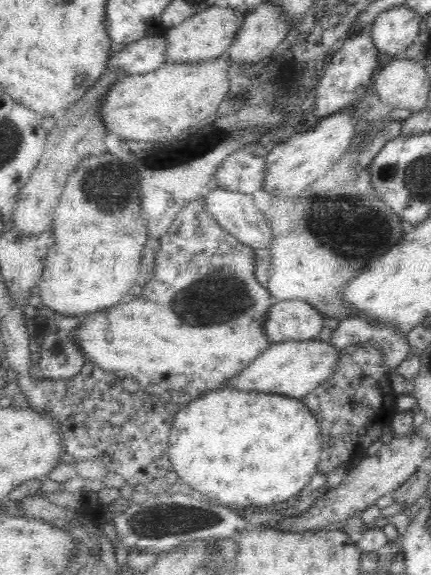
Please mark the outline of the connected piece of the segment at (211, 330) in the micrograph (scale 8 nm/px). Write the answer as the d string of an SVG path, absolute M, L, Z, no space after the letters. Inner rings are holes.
M205 195L195 199L188 199L186 205L178 211L169 231L157 242L155 252L158 252L156 258L152 258L152 270L150 276L143 282L142 290L139 292L140 298L130 296L126 299L128 304L116 304L114 308L106 308L96 311L92 314L86 314L81 317L73 326L66 330L70 332L70 338L77 344L77 348L85 355L87 361L96 364L99 368L113 373L116 377L124 380L133 387L140 388L150 394L155 394L167 404L173 407L183 407L190 401L201 397L208 391L218 391L227 382L242 370L249 366L271 343L264 335L262 324L266 320L266 312L272 305L273 300L270 293L262 287L262 282L257 278L257 253L252 246L241 243L234 235L227 233L216 222L214 217L210 216L205 206Z

